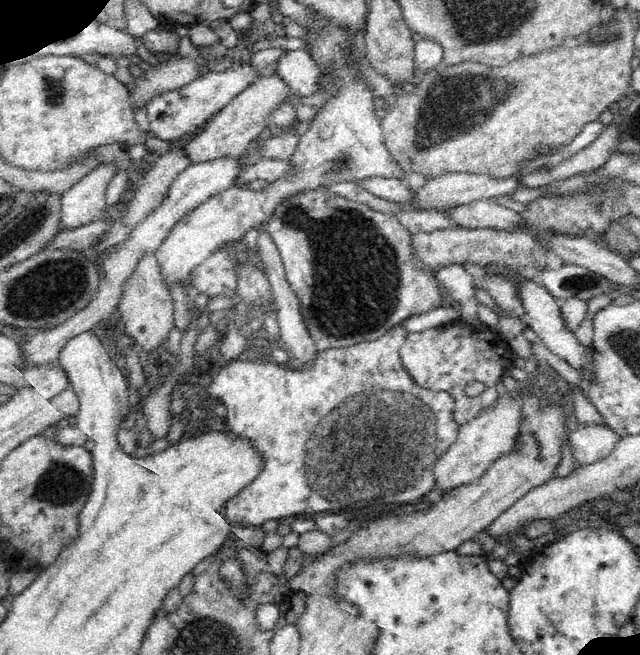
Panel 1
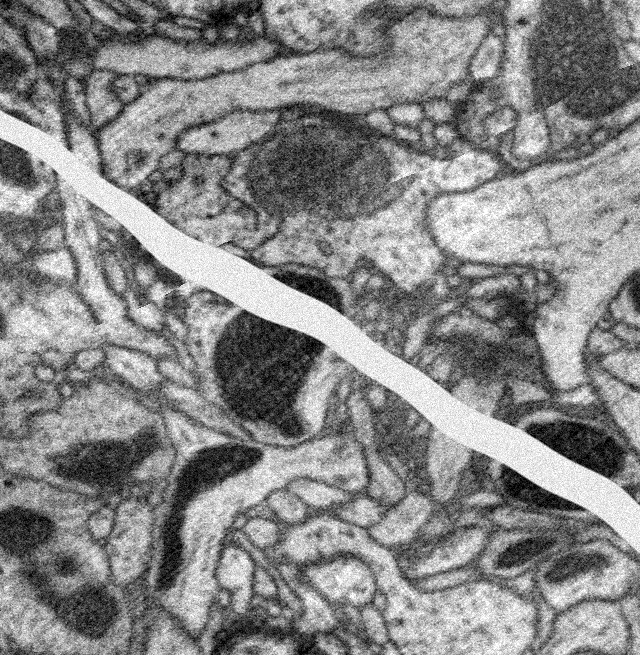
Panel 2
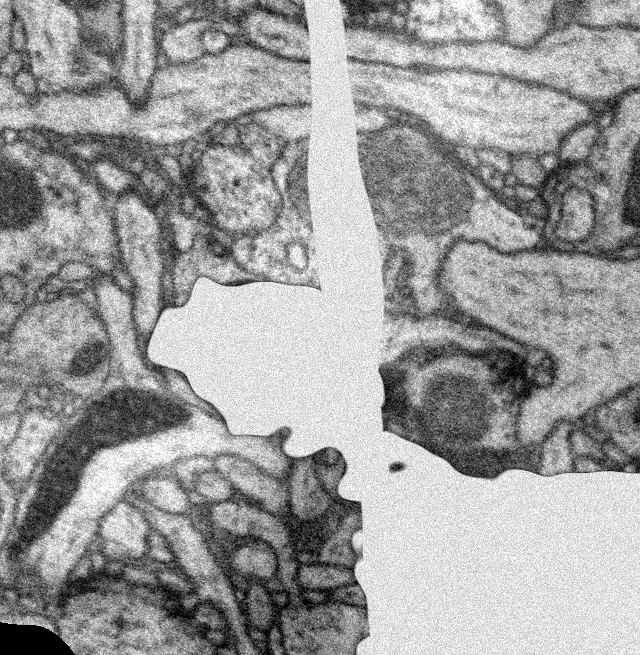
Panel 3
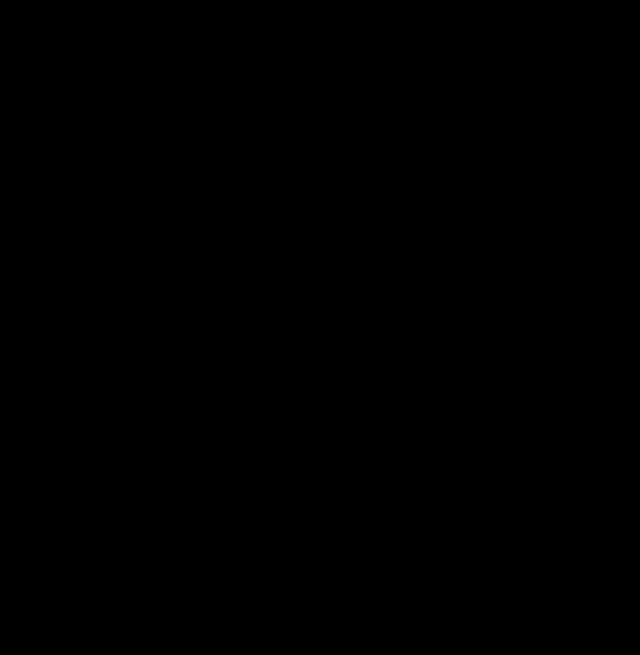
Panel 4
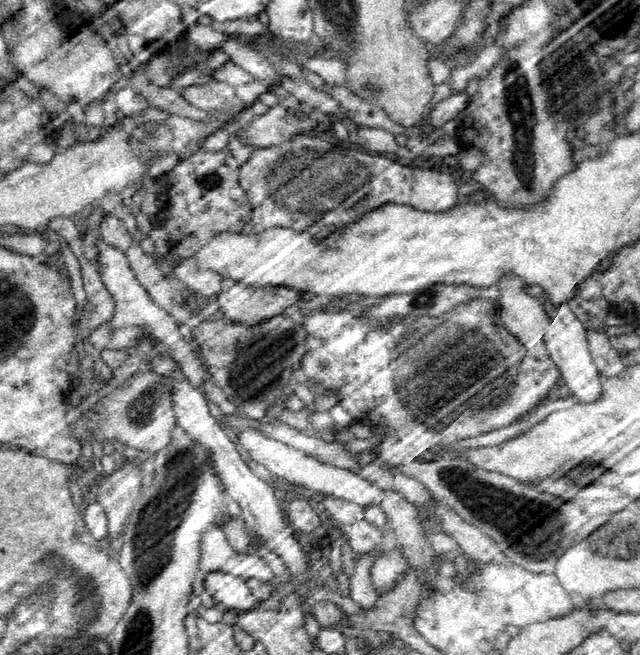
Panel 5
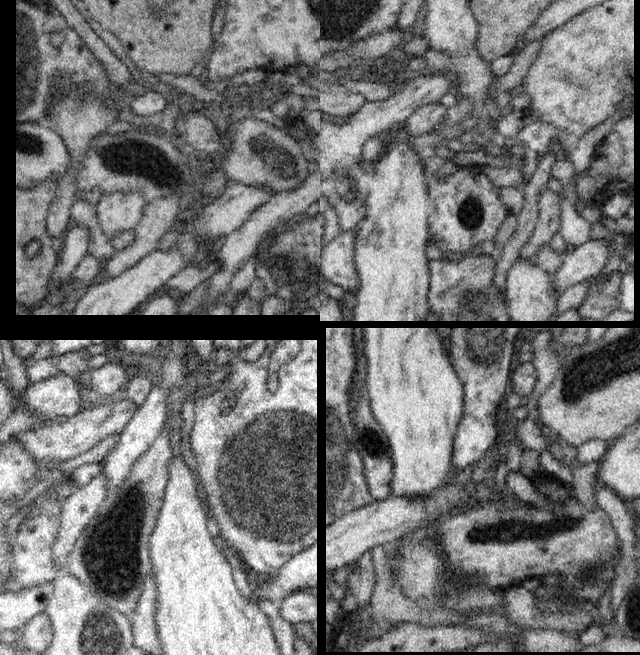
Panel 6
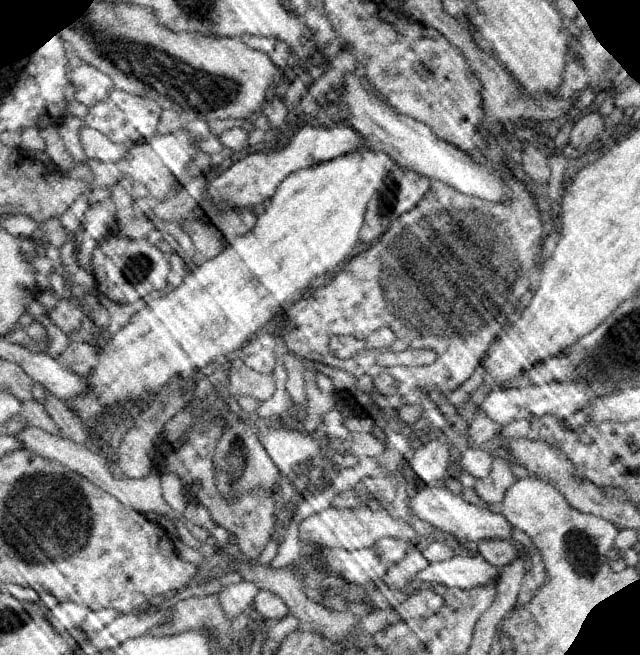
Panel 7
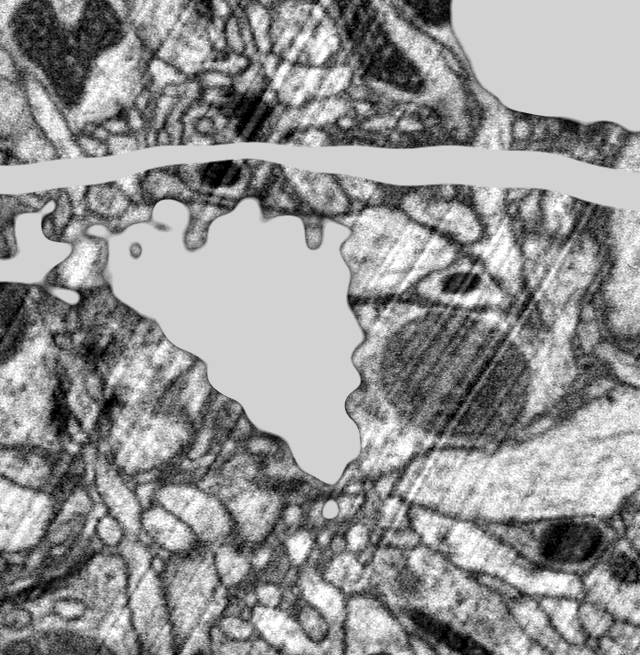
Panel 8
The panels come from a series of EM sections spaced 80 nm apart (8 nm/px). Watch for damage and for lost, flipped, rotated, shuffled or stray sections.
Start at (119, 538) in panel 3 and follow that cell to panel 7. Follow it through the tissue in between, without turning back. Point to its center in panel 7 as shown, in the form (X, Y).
(462, 570)

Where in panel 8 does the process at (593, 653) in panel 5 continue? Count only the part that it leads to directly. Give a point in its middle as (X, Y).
(565, 613)

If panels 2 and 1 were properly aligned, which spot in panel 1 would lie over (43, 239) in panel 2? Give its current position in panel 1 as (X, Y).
(586, 300)

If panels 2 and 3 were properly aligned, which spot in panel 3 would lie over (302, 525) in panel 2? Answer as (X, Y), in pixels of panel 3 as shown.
(216, 501)

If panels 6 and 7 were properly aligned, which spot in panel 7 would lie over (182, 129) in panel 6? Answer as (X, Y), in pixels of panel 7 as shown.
(268, 562)

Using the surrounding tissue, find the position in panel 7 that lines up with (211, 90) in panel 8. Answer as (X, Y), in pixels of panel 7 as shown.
(90, 217)

